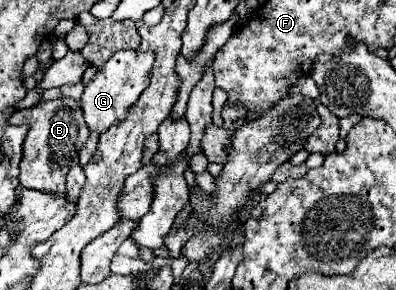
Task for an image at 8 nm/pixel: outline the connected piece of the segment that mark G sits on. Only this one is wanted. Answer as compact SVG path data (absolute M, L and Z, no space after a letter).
M119 50L97 70L93 80L85 86L83 96L79 100L79 104L83 108L83 114L85 114L85 122L89 124L91 130L105 132L113 124L117 124L119 120L125 118L127 110L137 102L139 94L147 88L147 82L149 82L147 78L149 78L153 62L155 62L153 52Z

